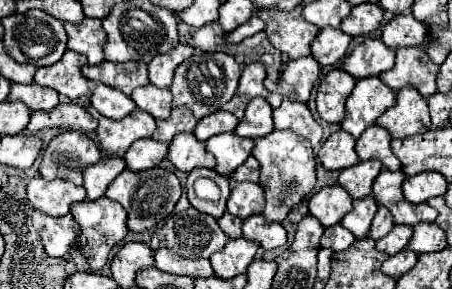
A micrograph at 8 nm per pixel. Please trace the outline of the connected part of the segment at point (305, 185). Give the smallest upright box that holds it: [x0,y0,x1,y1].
[252,130,316,222]

